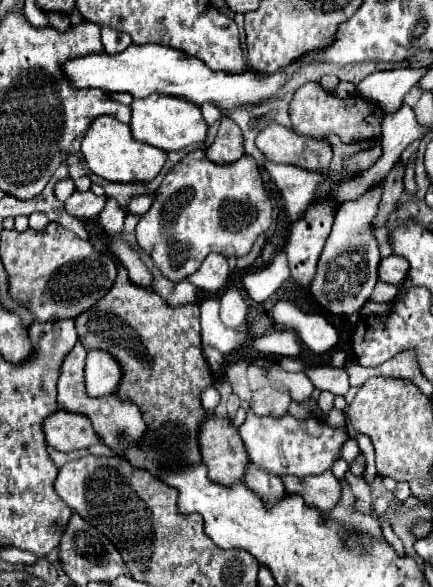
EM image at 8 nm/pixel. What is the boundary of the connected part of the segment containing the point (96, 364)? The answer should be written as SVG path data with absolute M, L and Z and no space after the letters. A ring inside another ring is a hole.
M88 351L86 359L86 391L90 397L114 393L122 379L122 367L108 355L108 351Z

